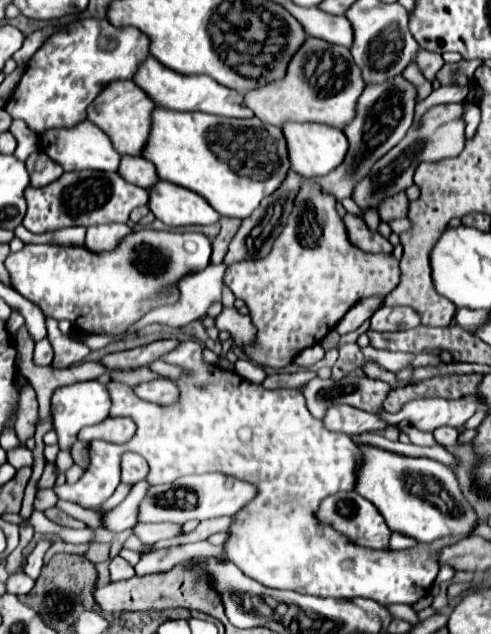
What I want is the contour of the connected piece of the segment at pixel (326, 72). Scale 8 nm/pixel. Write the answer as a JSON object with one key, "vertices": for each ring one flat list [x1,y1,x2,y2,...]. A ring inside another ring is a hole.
{"vertices":[[307,38,293,54,285,76,281,80,245,92,245,104,265,124,281,126,285,120,293,120,321,122,343,128,343,124,353,118,355,100,357,96,361,96,363,88,365,84,349,48,329,44,321,38]]}

